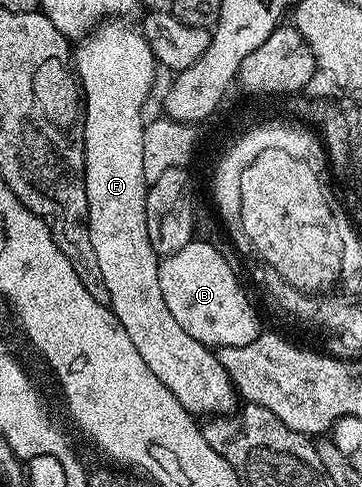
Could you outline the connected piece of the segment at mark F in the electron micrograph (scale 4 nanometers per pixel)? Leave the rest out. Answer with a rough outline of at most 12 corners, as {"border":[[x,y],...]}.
{"border":[[110,19],[76,42],[91,247],[108,306],[189,413],[238,408],[175,323],[147,235],[159,63]]}

